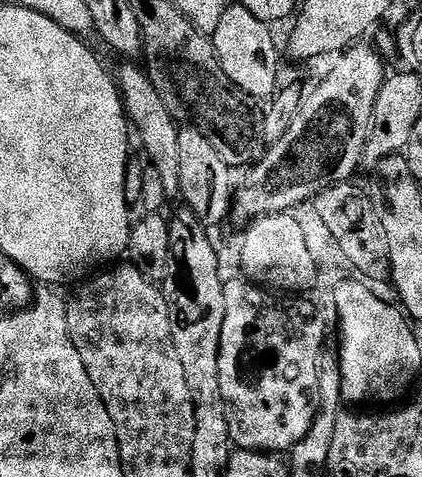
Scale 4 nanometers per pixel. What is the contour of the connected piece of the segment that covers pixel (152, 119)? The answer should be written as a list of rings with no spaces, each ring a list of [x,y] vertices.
[[[127,60],[117,73],[117,85],[119,95],[123,97],[123,111],[127,114],[130,129],[139,137],[143,150],[147,153],[146,161],[158,171],[164,185],[168,199],[174,200],[180,197],[179,173],[181,172],[181,160],[177,149],[177,136],[180,127],[175,117],[165,108],[161,96],[157,96],[157,88],[149,80],[146,69],[140,68],[134,61]]]

